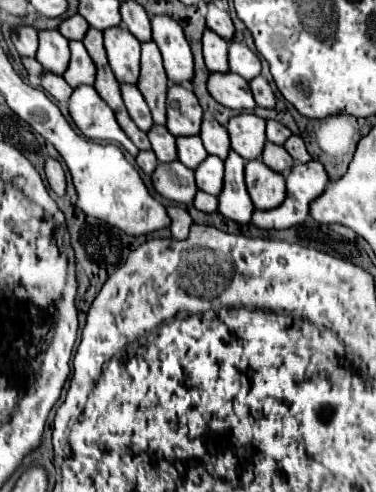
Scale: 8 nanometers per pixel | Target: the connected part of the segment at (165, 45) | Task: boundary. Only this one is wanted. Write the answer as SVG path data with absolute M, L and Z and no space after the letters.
M152 17L152 39L164 57L170 83L190 83L194 79L194 59L182 27L170 17Z

